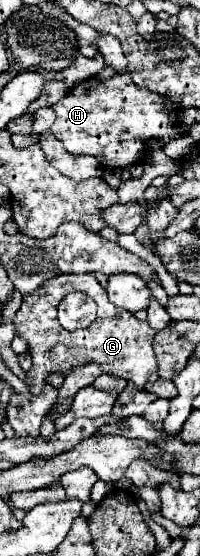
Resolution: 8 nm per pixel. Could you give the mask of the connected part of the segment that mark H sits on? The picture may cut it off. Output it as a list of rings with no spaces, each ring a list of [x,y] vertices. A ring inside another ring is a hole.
[[[105,66],[97,76],[77,84],[65,98],[53,104],[57,114],[51,132],[63,142],[67,152],[79,156],[89,154],[99,160],[101,166],[111,170],[123,170],[135,166],[143,160],[147,142],[161,140],[161,146],[173,138],[183,136],[179,124],[181,108],[175,108],[169,100],[163,100],[157,92],[147,88],[137,88],[131,80],[131,72],[117,72]]]

